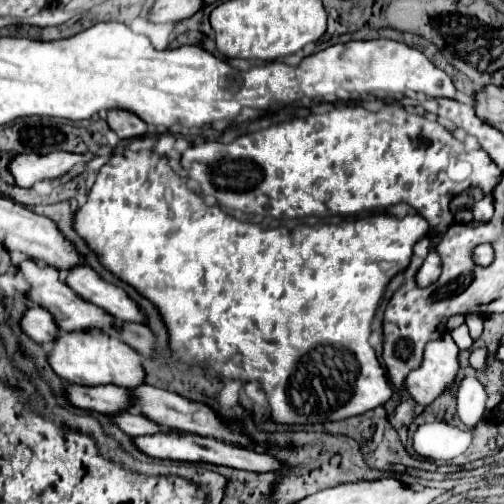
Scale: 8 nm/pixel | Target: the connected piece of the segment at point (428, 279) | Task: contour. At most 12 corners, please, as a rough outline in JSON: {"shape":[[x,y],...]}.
{"shape":[[430,252],[416,274],[418,286],[430,286],[440,276],[440,258]]}

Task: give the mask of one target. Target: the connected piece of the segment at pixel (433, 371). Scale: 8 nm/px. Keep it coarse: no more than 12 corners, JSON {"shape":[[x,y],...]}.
{"shape":[[450,334],[424,348],[422,366],[406,378],[414,400],[428,406],[458,372]]}

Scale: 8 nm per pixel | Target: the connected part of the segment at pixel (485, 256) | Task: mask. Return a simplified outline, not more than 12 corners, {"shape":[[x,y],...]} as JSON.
{"shape":[[476,246],[472,258],[488,266],[494,258],[490,246]]}

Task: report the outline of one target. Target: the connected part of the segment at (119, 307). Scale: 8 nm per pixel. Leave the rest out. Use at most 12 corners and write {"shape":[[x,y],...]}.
{"shape":[[90,266],[64,280],[80,298],[122,322],[144,322],[122,288]]}

